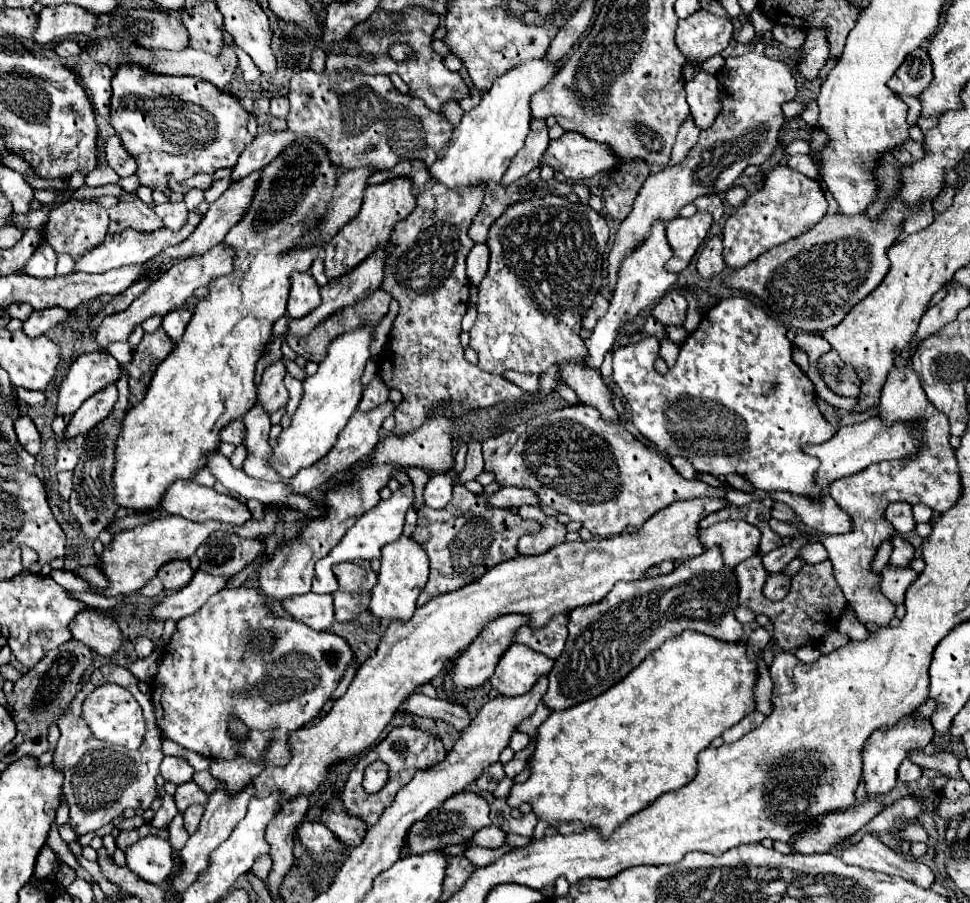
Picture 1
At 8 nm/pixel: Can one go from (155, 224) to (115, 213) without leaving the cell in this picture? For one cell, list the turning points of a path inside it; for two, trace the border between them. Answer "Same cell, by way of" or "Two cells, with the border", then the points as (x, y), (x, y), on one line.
Same cell, by way of (135, 215)

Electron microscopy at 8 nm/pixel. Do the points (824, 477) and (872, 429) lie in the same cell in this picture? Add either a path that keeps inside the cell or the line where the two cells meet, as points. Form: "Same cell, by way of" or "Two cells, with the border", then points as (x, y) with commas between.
Same cell, by way of (828, 463)

